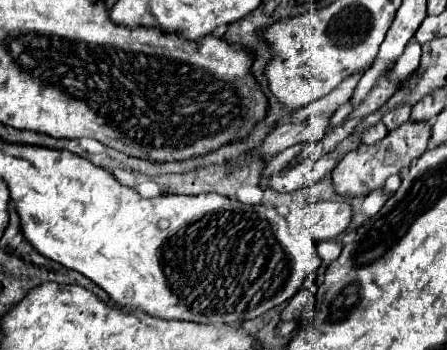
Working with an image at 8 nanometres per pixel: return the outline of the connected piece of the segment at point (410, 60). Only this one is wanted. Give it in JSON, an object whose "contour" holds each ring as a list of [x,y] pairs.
{"contour":[[[411,39],[407,43],[403,55],[397,59],[395,67],[387,73],[387,77],[393,81],[403,81],[405,77],[409,77],[419,67],[419,57],[421,57],[421,45],[415,39]]]}

